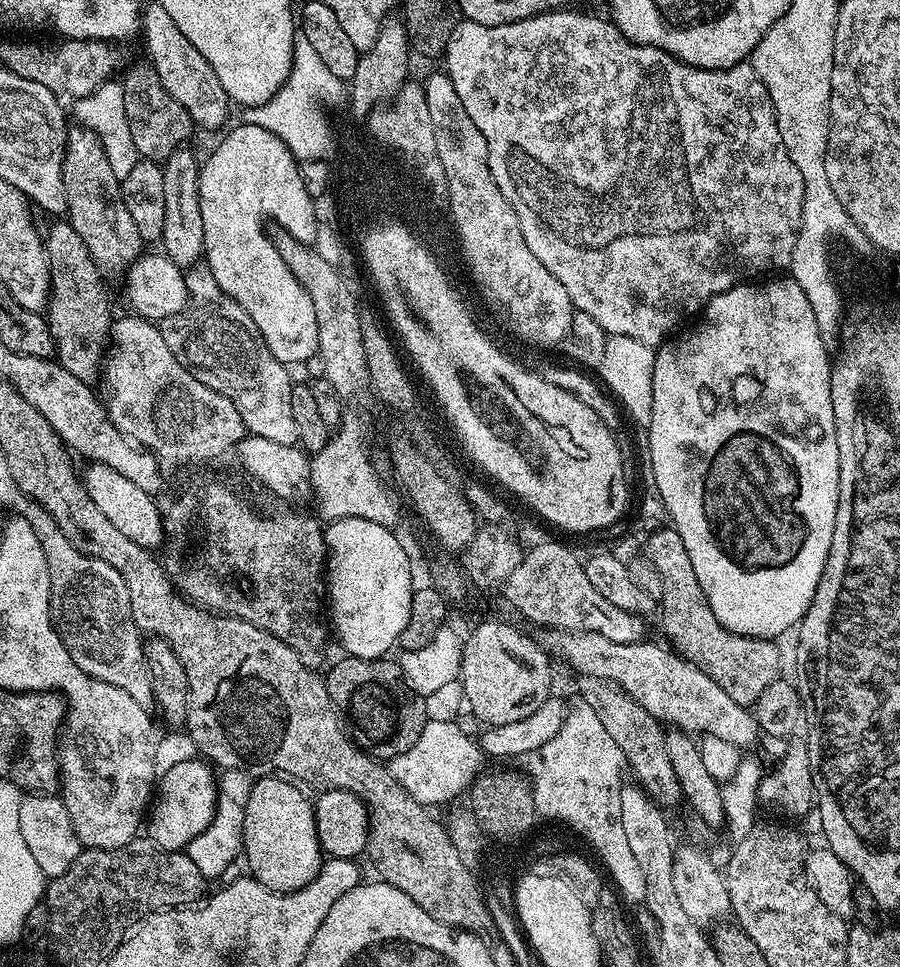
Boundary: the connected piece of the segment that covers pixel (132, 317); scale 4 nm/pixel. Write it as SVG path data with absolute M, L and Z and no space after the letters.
M127 314L121 318L113 319L112 331L110 333L110 356L112 352L112 361L105 363L102 368L102 381L104 380L104 392L108 395L106 398L106 407L108 415L112 417L114 426L123 436L131 438L135 443L145 447L149 452L153 453L161 465L167 464L204 464L207 460L212 460L215 456L220 456L223 452L231 453L236 445L244 439L246 429L242 420L242 414L238 414L238 410L234 406L234 402L230 402L230 398L226 398L222 394L218 394L214 390L210 390L210 386L206 386L202 382L198 382L198 378L194 378L194 374L185 368L184 362L177 358L170 350L170 346L166 346L166 338L162 338L159 327L153 321L144 319L143 316L135 314Z

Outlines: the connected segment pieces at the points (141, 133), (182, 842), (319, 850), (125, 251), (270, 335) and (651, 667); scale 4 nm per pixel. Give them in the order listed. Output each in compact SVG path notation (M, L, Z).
M151 63L132 67L126 78L123 77L122 86L126 118L130 122L130 134L133 135L137 155L141 159L164 163L194 133L189 111L169 94Z
M201 759L177 764L161 773L146 820L147 837L167 852L183 851L209 826L216 810L218 786L213 769Z
M274 774L263 776L266 777L253 781L250 798L244 806L242 856L243 859L246 858L251 877L260 884L275 892L296 892L314 880L324 861L323 848L317 838L315 807L311 799L308 800L293 781Z
M72 126L68 130L68 145L64 148L64 185L68 194L66 219L78 230L78 238L86 242L96 267L108 272L123 273L128 265L141 255L146 241L140 236L140 227L126 210L122 181L110 170L106 150L94 130Z
M247 122L231 128L223 133L224 141L209 154L208 161L200 164L198 194L205 230L202 256L218 286L250 314L250 322L258 326L270 354L286 366L304 364L320 352L314 302L276 249L275 239L264 233L264 219L277 220L283 231L308 242L318 225L317 205L304 188L301 165L278 134Z
M561 632L556 638L561 658L576 674L614 682L623 692L630 694L642 710L654 714L656 720L679 728L681 732L700 732L704 736L723 738L726 742L734 742L734 746L741 750L748 750L758 737L756 717L745 705L734 702L734 698L730 698L710 674L663 643L623 644L610 642L610 638L602 638L602 634L585 632Z

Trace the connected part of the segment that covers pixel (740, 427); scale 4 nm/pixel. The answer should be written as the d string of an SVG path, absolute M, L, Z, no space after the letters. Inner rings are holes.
M768 278L763 282L741 282L734 285L730 290L719 292L717 296L713 296L704 305L702 309L704 321L697 328L692 328L689 332L681 331L656 348L656 357L654 358L654 410L646 429L648 456L652 459L653 482L651 483L660 493L662 502L665 503L667 519L670 521L671 527L675 528L682 538L682 546L686 546L686 554L690 554L690 563L694 565L694 574L698 578L698 586L702 586L702 594L706 594L706 602L710 602L710 610L714 610L714 618L718 618L718 622L722 622L722 626L726 626L726 630L730 630L734 634L763 636L765 638L775 638L782 634L788 626L799 625L800 621L804 619L806 610L812 605L814 590L822 578L822 570L826 566L826 558L830 554L830 538L834 538L834 518L838 514L838 478L840 477L840 471L838 470L838 438L834 426L834 402L830 402L830 378L832 377L833 361L828 360L828 348L824 345L827 343L825 337L820 335L818 322L814 318L813 299L806 294L806 290L802 290L802 286L798 286L796 280L791 278L776 279L780 278Z

